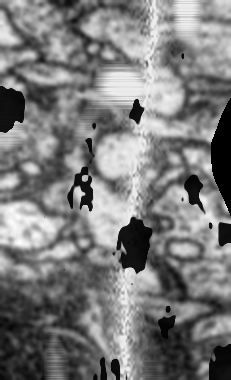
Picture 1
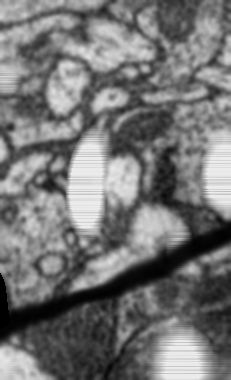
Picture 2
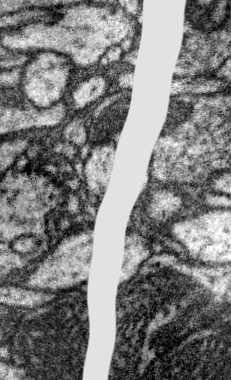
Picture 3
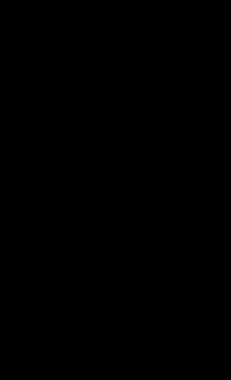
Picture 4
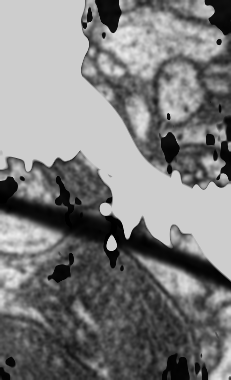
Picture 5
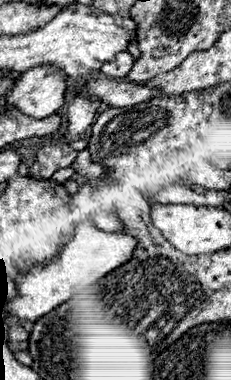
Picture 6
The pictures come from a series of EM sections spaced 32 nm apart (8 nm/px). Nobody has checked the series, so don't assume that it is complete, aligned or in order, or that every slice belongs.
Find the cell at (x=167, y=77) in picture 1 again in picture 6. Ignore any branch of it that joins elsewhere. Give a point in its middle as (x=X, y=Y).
(x=38, y=93)

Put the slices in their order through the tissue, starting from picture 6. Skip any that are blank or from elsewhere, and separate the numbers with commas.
6, 5, 3, 2, 1

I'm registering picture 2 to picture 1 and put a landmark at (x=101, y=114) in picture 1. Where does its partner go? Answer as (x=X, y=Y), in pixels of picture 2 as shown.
(x=137, y=126)

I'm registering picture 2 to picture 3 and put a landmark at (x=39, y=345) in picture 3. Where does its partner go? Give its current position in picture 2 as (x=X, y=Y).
(x=46, y=330)

